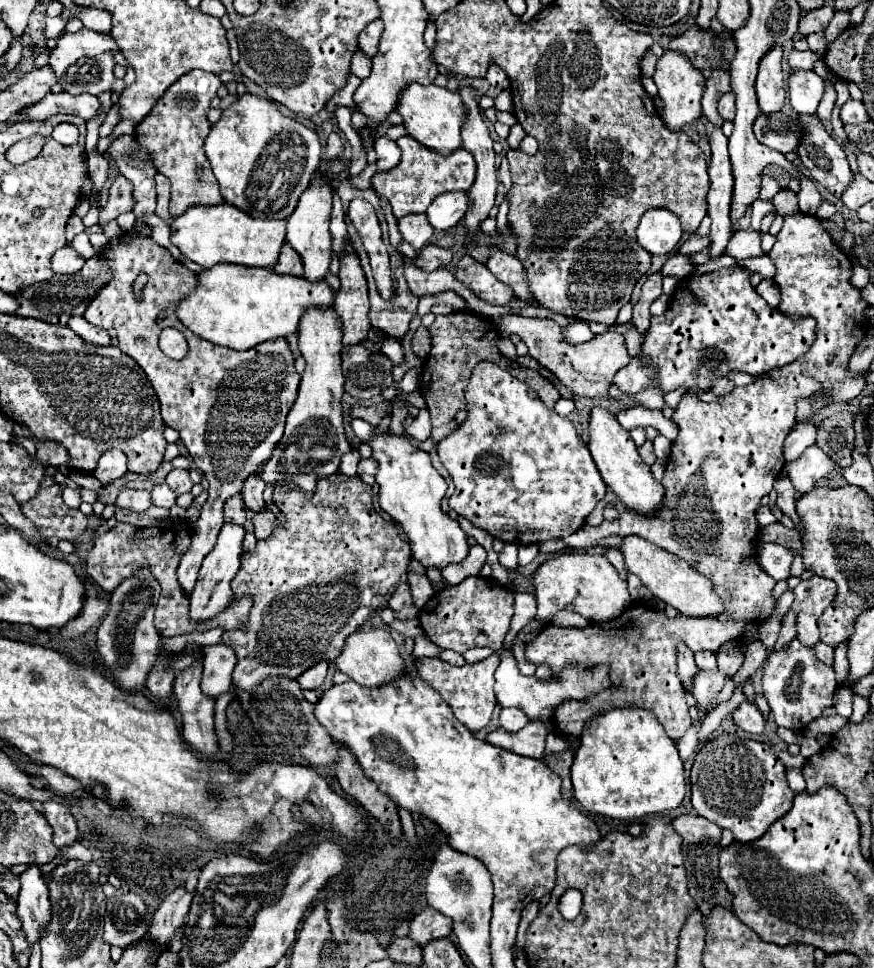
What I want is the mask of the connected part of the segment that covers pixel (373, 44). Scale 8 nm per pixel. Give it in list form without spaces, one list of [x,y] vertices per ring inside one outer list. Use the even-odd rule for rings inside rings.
[[[375,20],[359,34],[359,50],[365,52],[369,58],[373,58],[373,54],[377,54],[377,46],[379,46],[379,40],[381,40],[381,30],[383,30],[383,22]]]

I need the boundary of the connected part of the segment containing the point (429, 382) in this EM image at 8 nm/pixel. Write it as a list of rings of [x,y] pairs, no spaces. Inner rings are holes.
[[[453,312],[447,316],[437,316],[435,322],[429,326],[429,332],[431,332],[431,346],[433,348],[431,348],[429,358],[423,364],[425,368],[421,374],[421,388],[419,390],[427,402],[427,410],[431,414],[433,426],[441,426],[445,422],[451,422],[455,418],[457,410],[465,408],[465,396],[463,396],[465,384],[469,382],[471,370],[475,368],[475,364],[483,362],[483,360],[495,362],[497,366],[511,370],[511,374],[515,374],[517,378],[527,374],[525,382],[537,392],[537,396],[545,402],[547,408],[553,408],[555,402],[561,398],[559,390],[549,380],[545,380],[539,372],[533,372],[535,376],[529,378],[529,370],[525,370],[525,368],[513,364],[509,358],[501,356],[501,352],[497,350],[499,330],[487,318],[477,316],[473,312]]]

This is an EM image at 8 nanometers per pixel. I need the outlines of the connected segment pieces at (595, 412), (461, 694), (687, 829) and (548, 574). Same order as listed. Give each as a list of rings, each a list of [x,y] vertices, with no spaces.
[[[595,406],[591,410],[591,422],[589,422],[589,450],[593,454],[593,460],[605,480],[605,484],[615,492],[615,496],[621,500],[621,504],[637,514],[649,516],[655,514],[661,508],[663,496],[665,496],[665,488],[661,482],[657,482],[651,476],[651,468],[641,460],[637,446],[633,444],[633,440],[629,438],[629,432],[621,428],[621,424],[617,422],[617,418],[605,410]]]
[[[493,654],[481,662],[475,662],[475,664],[465,664],[461,668],[457,666],[451,666],[439,658],[421,658],[417,660],[417,670],[419,670],[419,676],[425,678],[441,696],[443,700],[451,706],[453,714],[457,716],[457,720],[469,730],[469,732],[479,732],[483,728],[487,728],[489,720],[491,720],[491,714],[493,714],[493,708],[497,704],[495,700],[495,692],[493,692],[493,672],[497,670],[499,666],[499,656]]]
[[[691,814],[677,816],[673,820],[673,828],[683,838],[683,862],[685,862],[687,880],[689,880],[689,894],[691,894],[693,902],[697,904],[697,908],[703,912],[703,916],[707,916],[713,910],[713,906],[731,908],[731,894],[729,894],[725,882],[721,882],[721,878],[719,878],[721,828],[701,816],[691,816]]]
[[[571,552],[547,560],[533,572],[531,586],[537,598],[537,616],[545,622],[551,620],[557,610],[571,610],[581,614],[589,622],[599,624],[619,618],[631,606],[627,582],[623,582],[617,570],[599,554]]]

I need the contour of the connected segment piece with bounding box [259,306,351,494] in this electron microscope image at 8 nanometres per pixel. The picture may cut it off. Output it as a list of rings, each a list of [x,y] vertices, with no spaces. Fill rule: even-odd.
[[[329,306],[329,310],[307,310],[301,318],[297,334],[301,356],[307,362],[305,372],[301,376],[299,396],[287,416],[285,434],[259,476],[267,484],[283,484],[313,494],[317,478],[335,474],[339,470],[341,456],[351,452],[351,446],[345,438],[341,416],[341,318],[333,314],[333,306]]]

